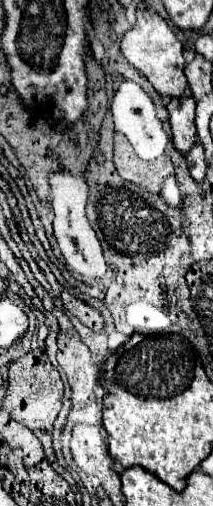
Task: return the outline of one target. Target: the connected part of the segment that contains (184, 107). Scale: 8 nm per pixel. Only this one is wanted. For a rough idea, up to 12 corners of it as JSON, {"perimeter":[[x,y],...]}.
{"perimeter":[[171,98],[167,104],[173,142],[181,154],[197,142],[195,100]]}

